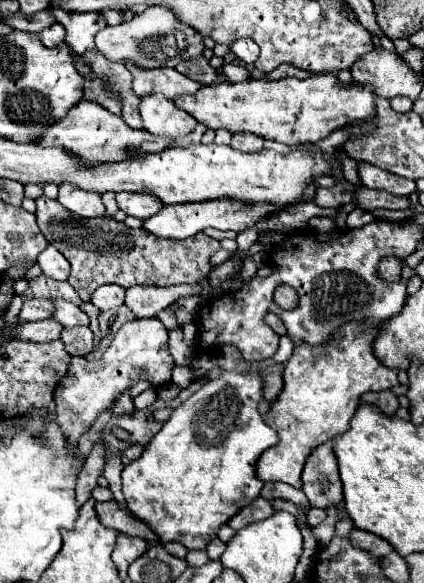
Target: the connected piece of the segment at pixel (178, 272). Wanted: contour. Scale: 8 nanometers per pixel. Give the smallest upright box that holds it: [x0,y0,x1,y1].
[35,196,221,302]

